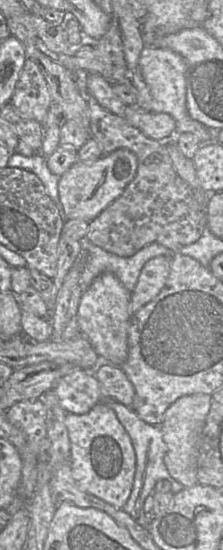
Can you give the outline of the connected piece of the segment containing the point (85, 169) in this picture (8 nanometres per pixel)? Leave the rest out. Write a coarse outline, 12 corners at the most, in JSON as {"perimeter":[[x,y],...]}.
{"perimeter":[[117,149],[59,177],[62,214],[89,223],[123,193],[137,158]]}

